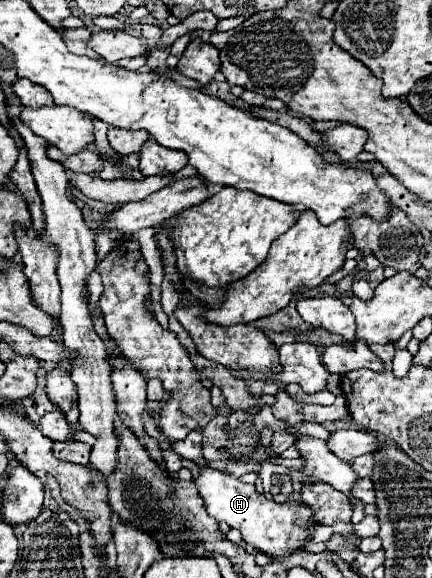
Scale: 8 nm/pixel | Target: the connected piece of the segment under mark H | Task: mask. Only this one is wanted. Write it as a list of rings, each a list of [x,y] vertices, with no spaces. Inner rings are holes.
[[[210,464],[198,466],[200,476],[194,480],[200,498],[204,500],[204,506],[210,516],[214,516],[218,522],[226,522],[232,528],[238,528],[246,544],[254,546],[256,550],[282,558],[294,550],[298,550],[306,538],[310,536],[308,526],[312,522],[312,510],[308,506],[292,502],[278,504],[274,500],[268,500],[262,492],[256,490],[254,484],[244,484],[238,476],[228,474],[226,470],[216,470]]]

